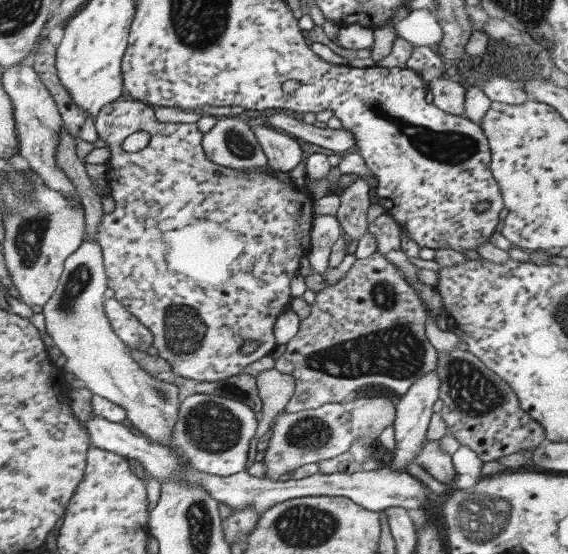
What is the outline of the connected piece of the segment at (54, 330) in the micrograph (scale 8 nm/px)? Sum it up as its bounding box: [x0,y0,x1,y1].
[42,241,193,468]

